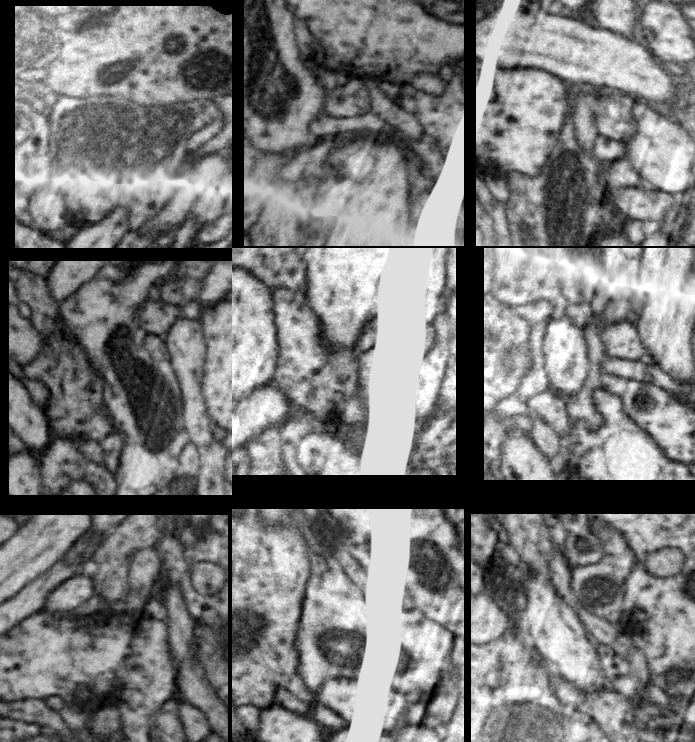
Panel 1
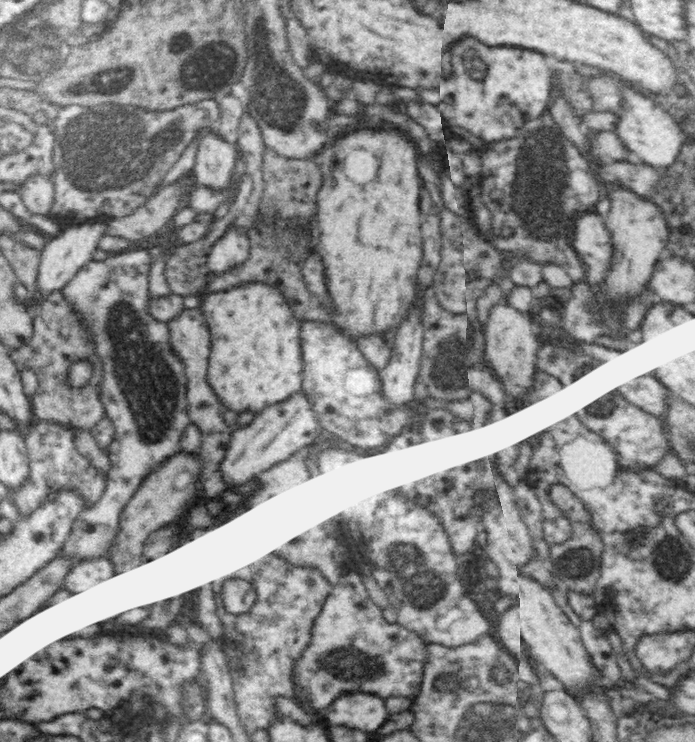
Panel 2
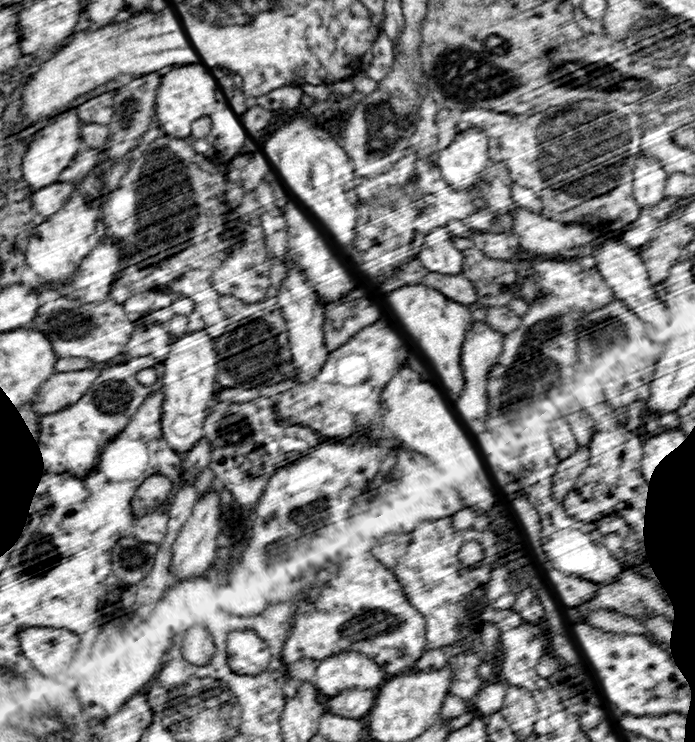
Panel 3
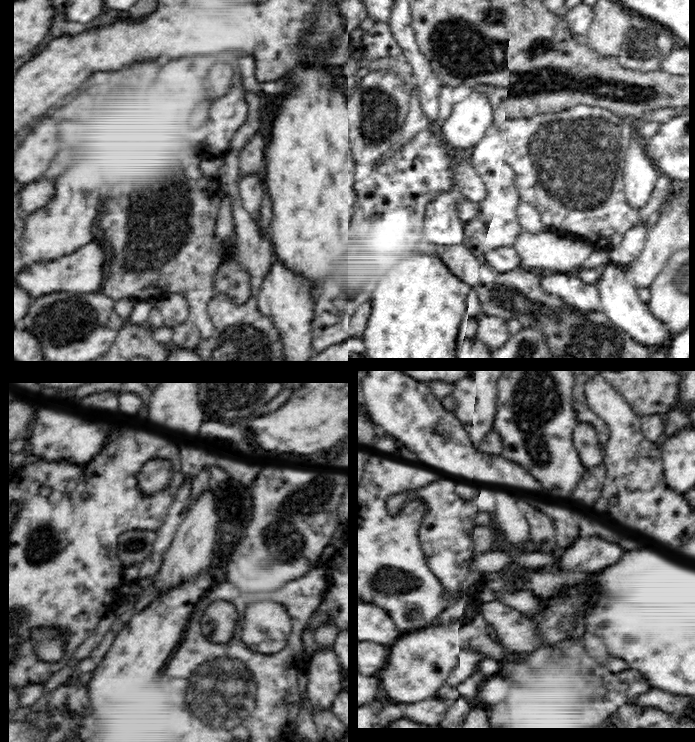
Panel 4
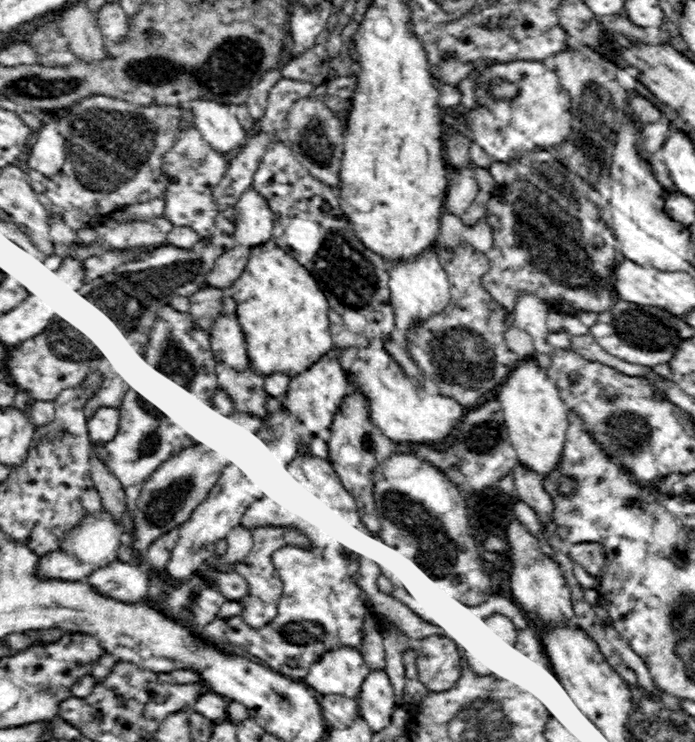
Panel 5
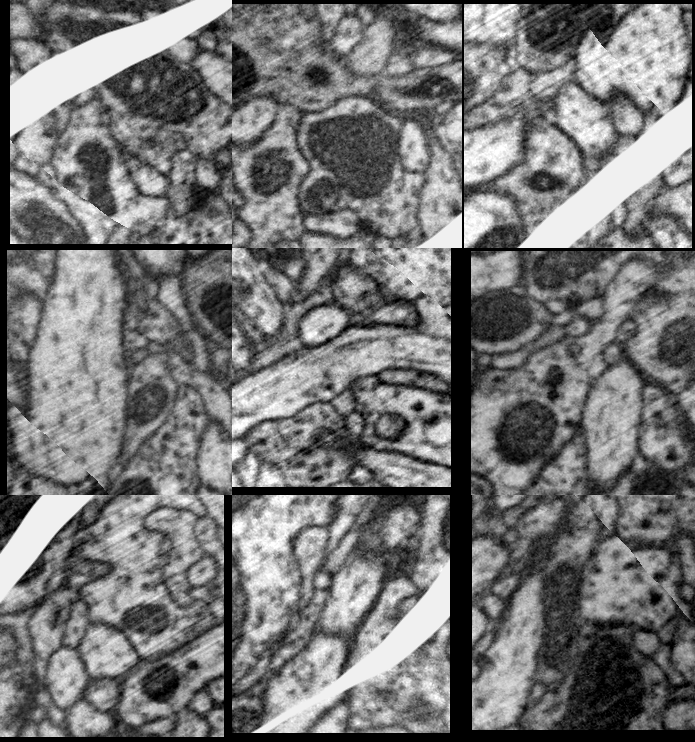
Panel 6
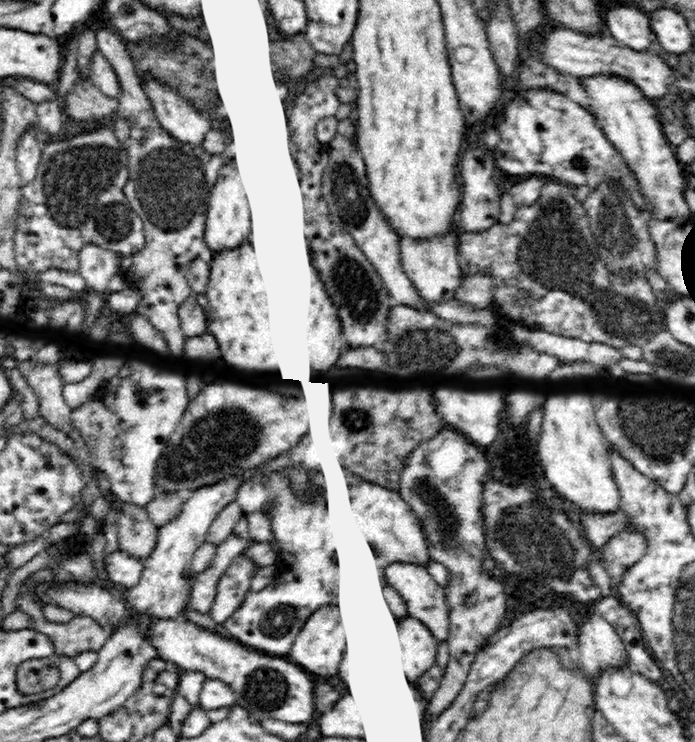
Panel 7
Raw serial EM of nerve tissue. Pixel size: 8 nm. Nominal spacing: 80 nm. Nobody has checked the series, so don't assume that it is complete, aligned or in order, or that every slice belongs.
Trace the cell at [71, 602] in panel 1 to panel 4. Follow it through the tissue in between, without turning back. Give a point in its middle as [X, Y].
[588, 555]

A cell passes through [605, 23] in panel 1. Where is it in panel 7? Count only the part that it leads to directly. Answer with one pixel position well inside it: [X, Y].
[673, 31]

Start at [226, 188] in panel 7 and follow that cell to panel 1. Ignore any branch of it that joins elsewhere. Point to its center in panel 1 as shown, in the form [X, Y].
[230, 268]

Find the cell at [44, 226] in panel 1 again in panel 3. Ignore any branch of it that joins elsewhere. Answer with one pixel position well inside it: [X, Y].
[649, 179]

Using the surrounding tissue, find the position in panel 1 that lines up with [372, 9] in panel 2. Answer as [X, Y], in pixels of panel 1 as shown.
[377, 7]

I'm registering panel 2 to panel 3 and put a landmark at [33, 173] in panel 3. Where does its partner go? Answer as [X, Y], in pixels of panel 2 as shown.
[671, 156]

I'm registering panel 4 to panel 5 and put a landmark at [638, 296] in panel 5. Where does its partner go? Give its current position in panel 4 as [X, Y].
[69, 283]

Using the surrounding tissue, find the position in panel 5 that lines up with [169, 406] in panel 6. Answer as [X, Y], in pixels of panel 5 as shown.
[301, 159]

